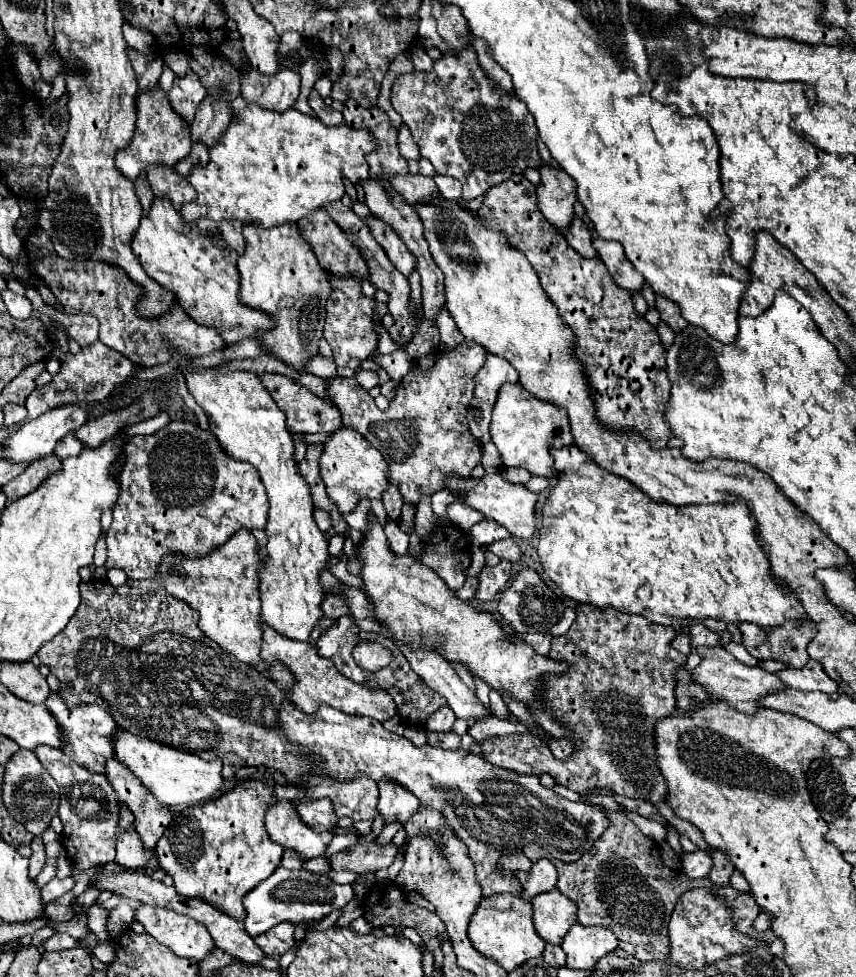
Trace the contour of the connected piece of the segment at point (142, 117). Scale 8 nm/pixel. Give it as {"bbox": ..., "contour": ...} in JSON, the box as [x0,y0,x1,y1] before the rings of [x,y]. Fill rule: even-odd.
{"bbox":[115,87,191,181],"contour":[[[157,87],[151,93],[143,93],[137,99],[137,129],[127,149],[121,149],[115,155],[117,171],[127,177],[129,181],[135,181],[143,171],[147,171],[149,165],[155,163],[167,163],[167,167],[173,167],[177,161],[185,159],[191,149],[189,139],[189,125],[171,109],[167,95]]]}

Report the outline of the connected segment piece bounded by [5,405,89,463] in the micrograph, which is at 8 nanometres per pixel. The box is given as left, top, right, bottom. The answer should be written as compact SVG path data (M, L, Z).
M65 405L65 407L49 409L49 413L43 413L41 417L25 423L15 435L11 435L5 441L5 459L13 461L13 463L21 463L21 461L33 461L37 457L39 459L49 457L59 439L63 439L71 431L77 431L87 421L89 421L89 413L83 407L77 407L77 405Z

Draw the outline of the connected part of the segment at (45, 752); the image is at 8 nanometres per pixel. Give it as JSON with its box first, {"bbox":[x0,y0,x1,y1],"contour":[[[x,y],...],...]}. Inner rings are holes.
{"bbox":[35,745,123,869],"contour":[[[41,745],[35,749],[37,759],[45,765],[45,769],[53,775],[53,779],[61,787],[61,803],[59,803],[59,817],[65,825],[61,843],[75,863],[77,869],[91,869],[99,863],[109,863],[115,859],[115,843],[119,837],[119,809],[123,801],[115,795],[113,787],[109,785],[107,777],[103,773],[93,773],[69,757],[65,759],[65,753],[61,749],[53,749],[47,745]]]}

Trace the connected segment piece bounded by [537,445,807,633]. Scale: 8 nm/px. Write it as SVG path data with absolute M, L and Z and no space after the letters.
M567 445L567 447L559 447L559 449L551 449L551 455L555 459L555 467L557 471L561 471L557 485L549 491L547 503L543 507L543 515L541 515L541 529L539 529L539 547L537 547L537 555L543 567L543 573L563 591L565 597L569 597L571 601L577 603L591 603L597 607L613 607L613 609L623 609L623 613L633 613L633 615L643 615L659 625L665 627L673 627L675 631L685 631L685 619L691 621L689 625L695 625L703 619L717 619L723 623L755 623L759 625L765 633L771 629L781 627L785 621L803 621L805 609L801 607L799 599L795 597L793 591L785 593L785 587L789 589L789 585L785 585L785 581L777 579L777 575L771 573L771 565L769 559L765 557L765 551L755 535L757 529L757 521L753 521L753 515L749 513L749 509L745 507L745 503L739 499L737 503L713 503L708 505L686 505L673 507L673 505L657 505L649 495L645 495L641 489L637 489L633 483L629 483L625 477L613 475L605 469L601 469L585 451L581 451L577 445Z

